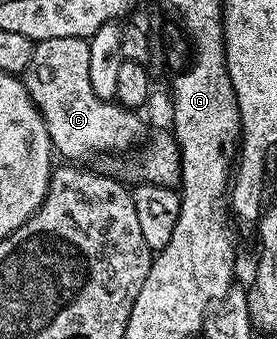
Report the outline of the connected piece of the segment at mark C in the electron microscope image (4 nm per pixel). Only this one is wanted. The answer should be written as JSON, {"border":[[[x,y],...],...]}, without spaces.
{"border":[[[62,37],[38,42],[29,59],[25,84],[27,94],[39,108],[39,114],[43,116],[43,122],[47,125],[52,150],[58,156],[60,153],[61,156],[67,157],[63,159],[83,157],[86,153],[107,153],[110,149],[130,150],[136,144],[134,141],[138,139],[139,132],[143,129],[138,112],[124,109],[118,103],[103,101],[93,91],[93,83],[89,83],[89,44],[82,37]]]}

